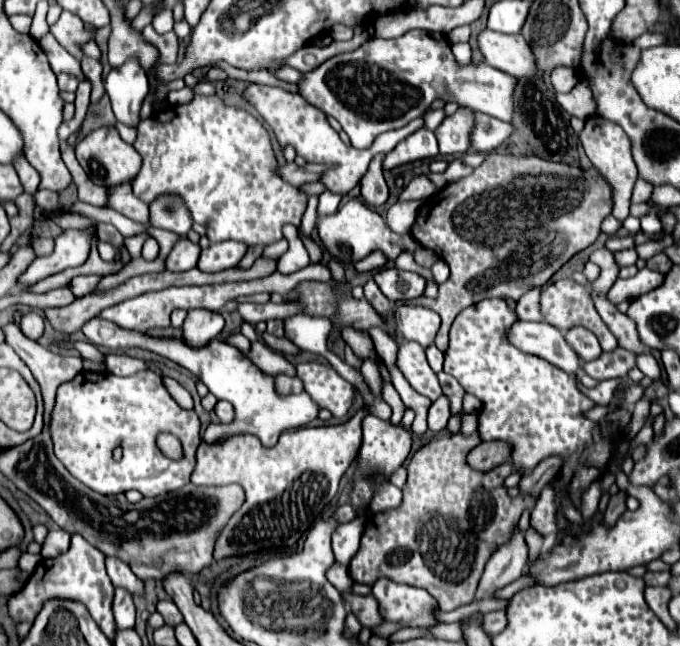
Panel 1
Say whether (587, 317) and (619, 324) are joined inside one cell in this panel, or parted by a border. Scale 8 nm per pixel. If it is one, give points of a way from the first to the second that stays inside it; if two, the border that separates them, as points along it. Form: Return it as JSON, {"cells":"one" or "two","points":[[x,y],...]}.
{"cells":"two","points":[[591,291],[595,307],[599,315],[601,315],[601,319],[609,327],[610,332],[617,338],[618,347]]}

